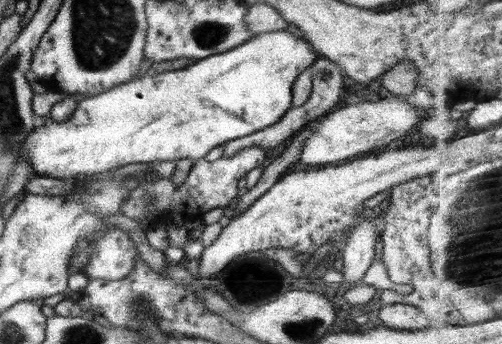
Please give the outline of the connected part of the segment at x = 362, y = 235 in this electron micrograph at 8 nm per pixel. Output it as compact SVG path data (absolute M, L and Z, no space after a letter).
M364 218L353 228L342 248L344 287L362 280L375 257L376 238L380 234L380 221Z

